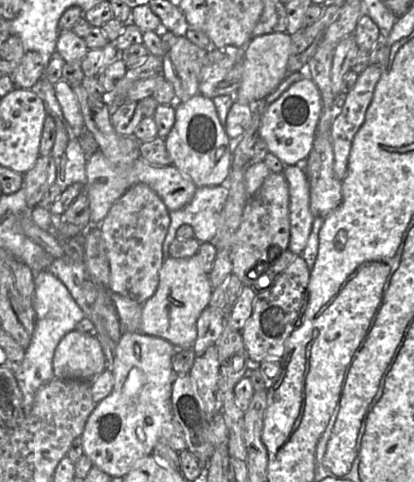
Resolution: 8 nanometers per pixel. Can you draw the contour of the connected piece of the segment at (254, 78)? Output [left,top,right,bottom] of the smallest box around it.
[234,32,291,103]

